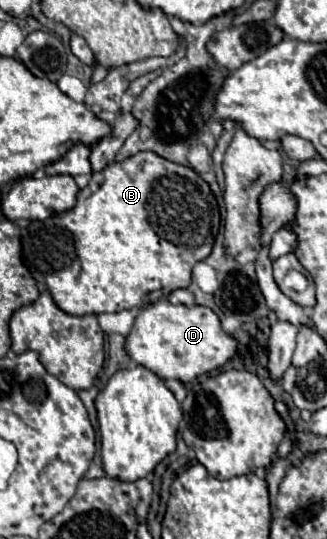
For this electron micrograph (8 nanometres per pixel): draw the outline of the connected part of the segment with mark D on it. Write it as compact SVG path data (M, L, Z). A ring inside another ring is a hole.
M160 299L140 309L126 337L124 349L130 359L154 371L160 379L178 379L182 383L190 383L198 375L222 367L228 359L232 359L236 355L238 341L222 333L220 319L212 309L200 305L172 305L170 301Z

